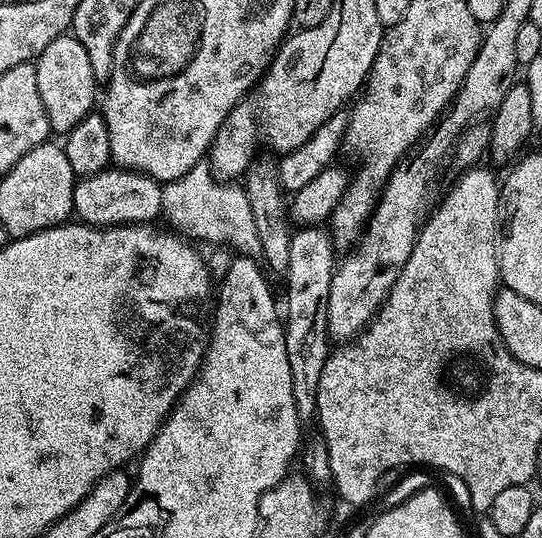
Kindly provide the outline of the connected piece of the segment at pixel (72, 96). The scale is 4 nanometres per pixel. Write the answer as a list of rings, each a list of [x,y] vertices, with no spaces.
[[[66,33],[55,37],[47,49],[36,60],[39,77],[39,97],[43,97],[43,109],[47,109],[47,121],[54,132],[67,133],[83,117],[94,114],[93,102],[99,99],[99,80],[91,69],[91,60],[87,58],[87,49],[79,41]]]

